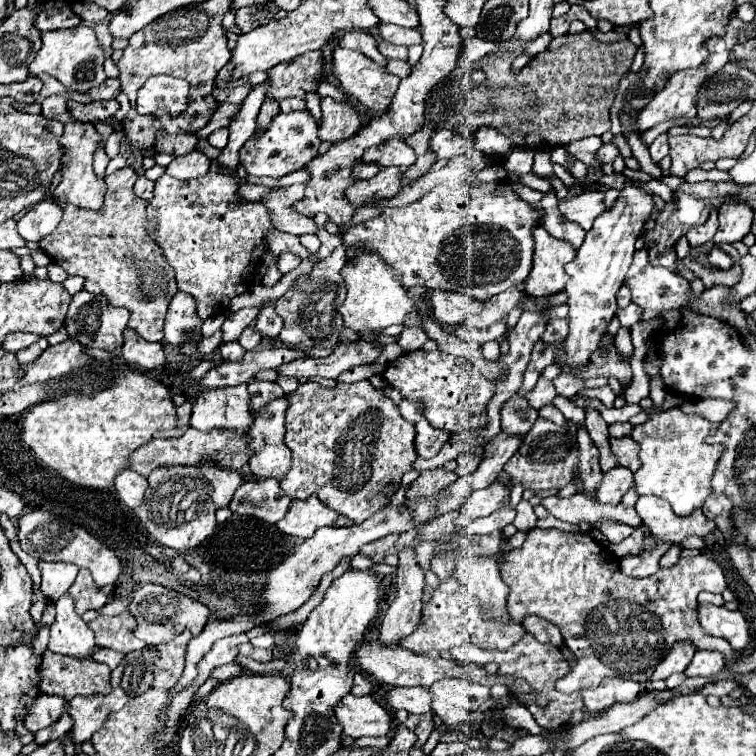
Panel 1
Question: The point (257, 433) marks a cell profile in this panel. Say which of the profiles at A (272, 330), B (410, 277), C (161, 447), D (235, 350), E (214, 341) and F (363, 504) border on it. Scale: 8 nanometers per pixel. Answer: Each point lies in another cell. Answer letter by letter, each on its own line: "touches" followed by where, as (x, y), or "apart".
A: apart
B: apart
C: touches (248, 447)
D: apart
E: apart
F: touches (284, 438)

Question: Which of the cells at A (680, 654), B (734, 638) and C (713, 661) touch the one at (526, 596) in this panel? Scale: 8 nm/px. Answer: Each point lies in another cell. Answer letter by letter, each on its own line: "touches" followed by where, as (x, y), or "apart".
A: touches (669, 650)
B: touches (712, 635)
C: touches (717, 651)

